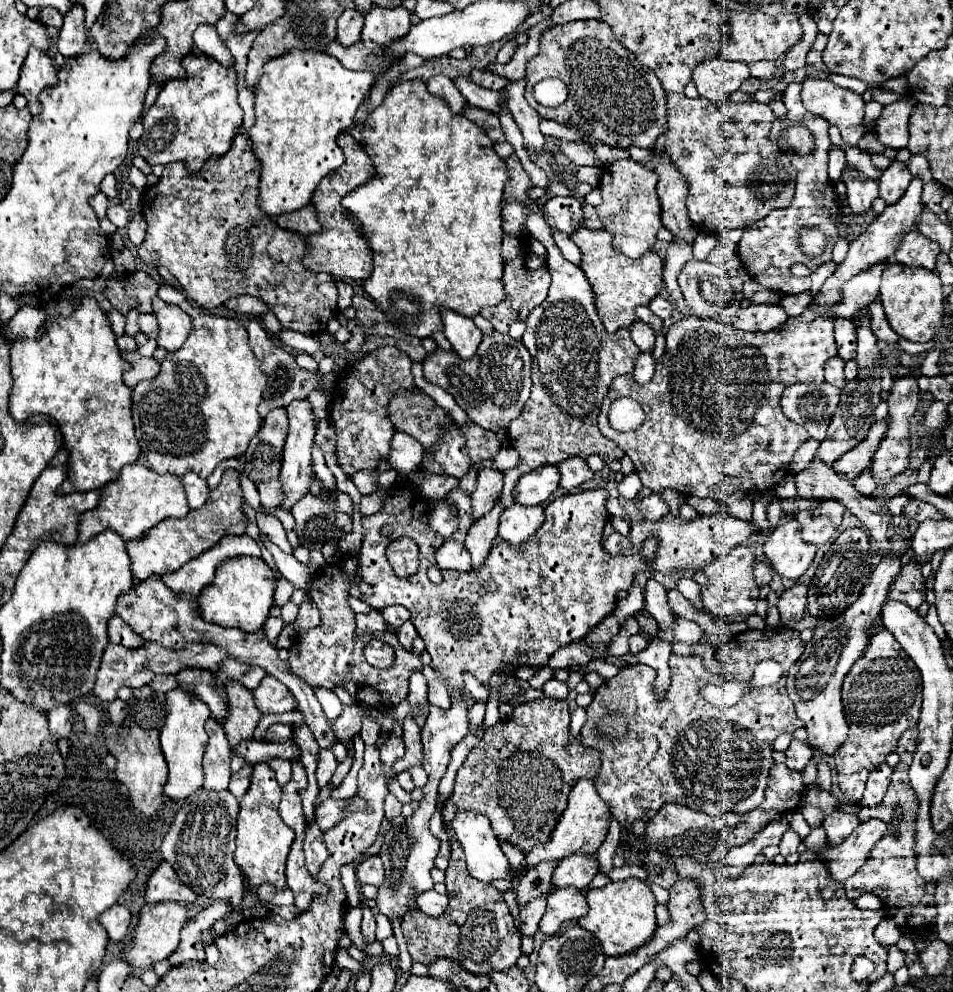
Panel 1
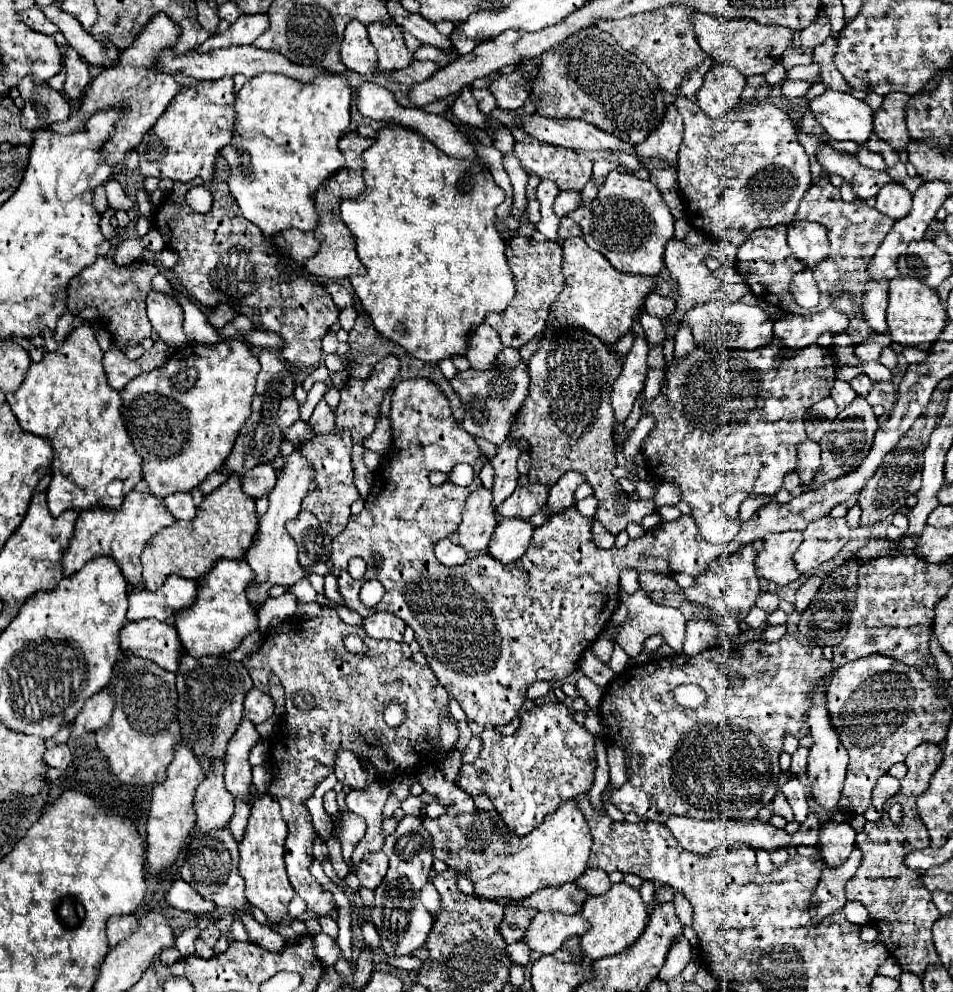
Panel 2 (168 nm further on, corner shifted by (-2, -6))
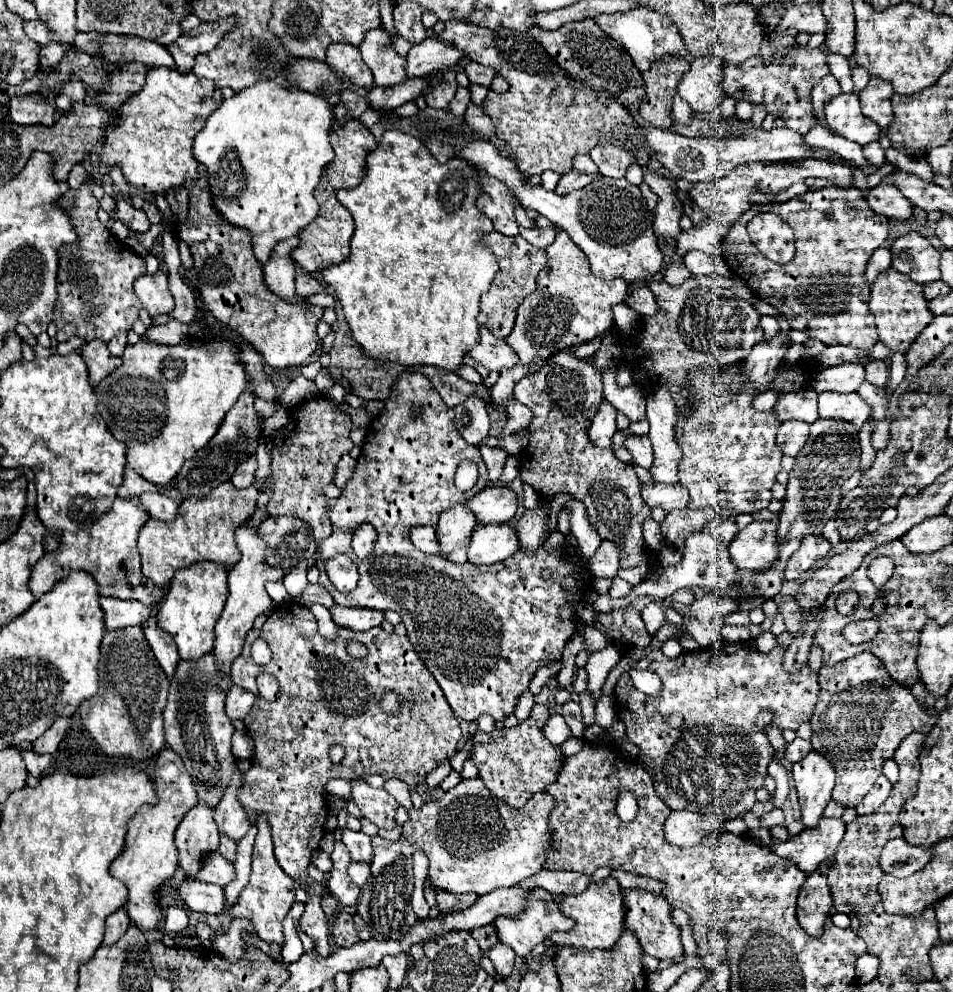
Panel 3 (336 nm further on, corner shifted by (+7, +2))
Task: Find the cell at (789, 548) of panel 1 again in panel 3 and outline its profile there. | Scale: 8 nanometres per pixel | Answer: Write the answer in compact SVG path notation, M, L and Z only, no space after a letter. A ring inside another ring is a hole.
M753 520L735 536L735 542L729 546L729 554L737 568L765 572L779 560L779 546L775 520Z

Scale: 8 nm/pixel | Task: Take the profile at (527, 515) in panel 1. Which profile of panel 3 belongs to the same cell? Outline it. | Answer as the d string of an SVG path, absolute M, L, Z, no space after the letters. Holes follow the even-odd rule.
M477 524L467 548L473 564L495 564L519 550L517 530L509 524Z

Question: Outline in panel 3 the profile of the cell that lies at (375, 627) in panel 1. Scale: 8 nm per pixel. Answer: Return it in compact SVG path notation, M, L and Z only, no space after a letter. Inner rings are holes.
M309 584L307 590L303 592L301 600L303 600L305 606L311 606L313 602L319 602L319 604L323 604L325 608L331 608L331 606L335 604L333 596L331 596L331 594L329 594L321 584Z

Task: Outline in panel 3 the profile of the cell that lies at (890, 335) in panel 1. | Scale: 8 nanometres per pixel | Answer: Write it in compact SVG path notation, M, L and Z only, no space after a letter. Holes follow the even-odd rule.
M879 248L875 250L875 254L869 258L869 264L867 264L867 270L865 270L865 278L867 278L867 284L871 286L877 278L879 272L883 272L885 268L891 266L891 252L889 248Z

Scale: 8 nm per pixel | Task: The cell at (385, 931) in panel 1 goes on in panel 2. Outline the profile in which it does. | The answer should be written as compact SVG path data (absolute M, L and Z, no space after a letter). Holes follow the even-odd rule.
M372 922L362 924L362 936L364 936L364 942L368 948L372 948L372 950L380 948L380 936L378 936L378 930L374 928Z

